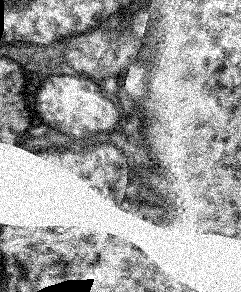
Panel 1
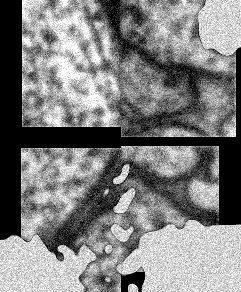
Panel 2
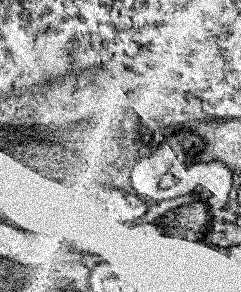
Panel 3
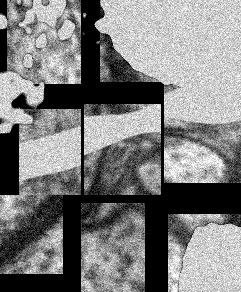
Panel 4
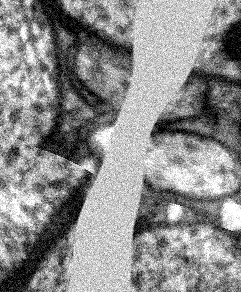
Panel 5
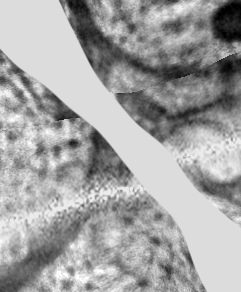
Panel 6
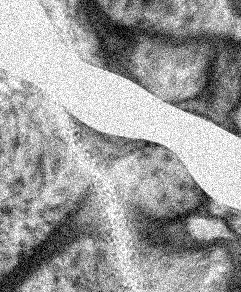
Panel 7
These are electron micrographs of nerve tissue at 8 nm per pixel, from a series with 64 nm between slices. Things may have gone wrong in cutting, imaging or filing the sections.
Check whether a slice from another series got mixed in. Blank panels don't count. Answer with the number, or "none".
3

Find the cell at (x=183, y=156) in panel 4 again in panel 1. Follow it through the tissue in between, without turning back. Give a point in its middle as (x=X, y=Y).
(x=71, y=105)

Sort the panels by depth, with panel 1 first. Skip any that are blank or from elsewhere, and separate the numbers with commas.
1, 4, 6, 2, 7, 5

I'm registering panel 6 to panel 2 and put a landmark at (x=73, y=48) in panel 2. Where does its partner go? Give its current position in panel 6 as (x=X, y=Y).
(x=7, y=95)

